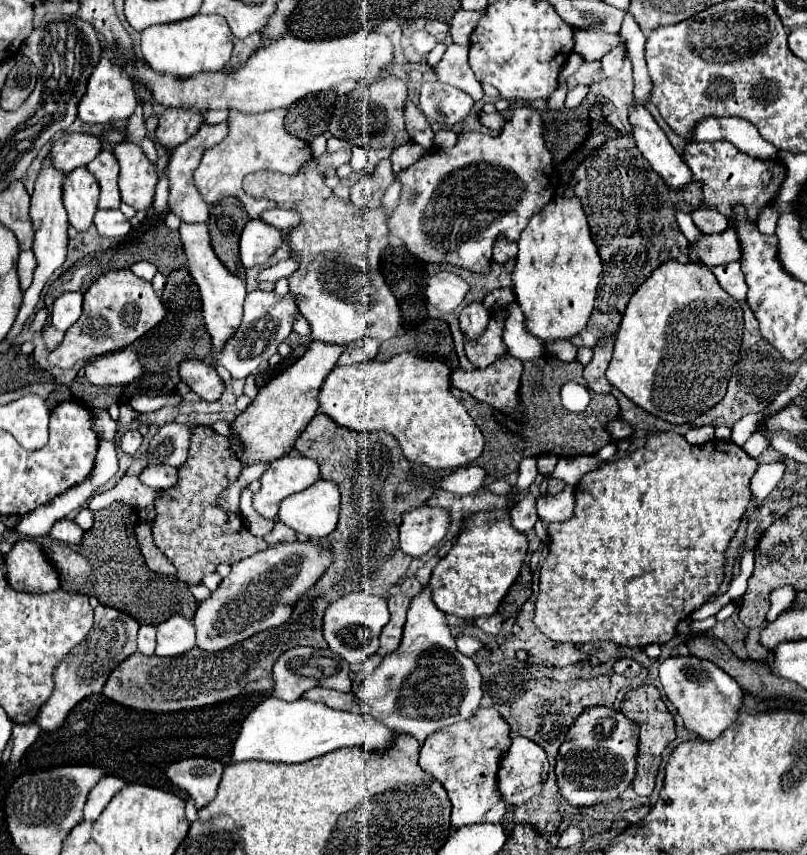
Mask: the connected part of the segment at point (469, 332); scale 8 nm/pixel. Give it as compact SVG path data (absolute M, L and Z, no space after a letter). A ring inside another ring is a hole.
M470 303L460 311L460 327L468 339L476 339L484 333L490 321L490 313L482 303Z

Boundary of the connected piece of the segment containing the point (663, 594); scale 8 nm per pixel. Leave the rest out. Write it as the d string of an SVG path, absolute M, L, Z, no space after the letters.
M654 431L646 435L646 445L636 449L630 457L602 463L598 469L586 473L576 485L576 507L574 515L562 523L550 523L550 553L540 569L540 595L536 599L534 625L554 641L588 643L588 641L612 641L628 647L646 647L650 643L668 643L676 635L680 619L694 613L710 595L714 595L724 579L724 551L740 527L740 521L748 509L752 491L750 479L756 473L756 459L752 459L742 447L732 441L708 441L706 445L690 445L684 435L674 431Z

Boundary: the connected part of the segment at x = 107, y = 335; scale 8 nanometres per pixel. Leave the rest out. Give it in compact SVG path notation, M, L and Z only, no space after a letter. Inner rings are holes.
M108 271L84 293L82 317L66 331L62 345L48 355L48 361L60 369L70 369L82 359L90 361L98 355L120 351L156 327L164 315L166 311L160 297L154 293L148 281L138 279L132 271Z

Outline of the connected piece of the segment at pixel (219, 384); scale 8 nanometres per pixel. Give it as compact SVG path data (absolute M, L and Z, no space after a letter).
M188 359L178 367L182 383L186 383L194 393L198 393L204 401L216 401L222 395L224 381L216 373L214 367L208 367L204 361Z

